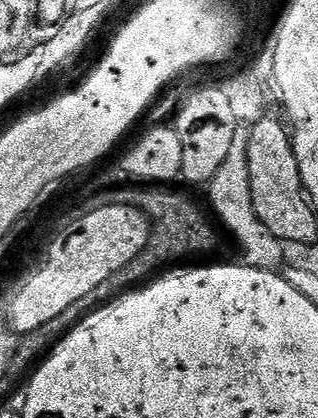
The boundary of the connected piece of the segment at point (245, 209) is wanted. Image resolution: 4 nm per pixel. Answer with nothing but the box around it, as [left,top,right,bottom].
[209,126,284,270]

